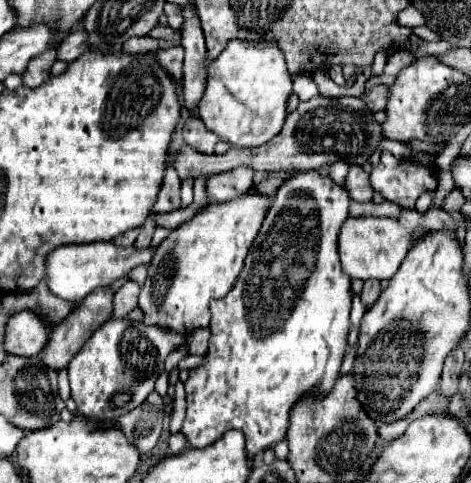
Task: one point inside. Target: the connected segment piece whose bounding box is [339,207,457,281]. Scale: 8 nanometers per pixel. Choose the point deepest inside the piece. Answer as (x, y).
(370, 247)

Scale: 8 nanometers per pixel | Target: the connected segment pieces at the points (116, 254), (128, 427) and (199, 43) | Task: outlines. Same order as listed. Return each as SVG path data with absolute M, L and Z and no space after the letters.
M111 241L103 243L87 243L87 245L63 245L53 249L45 259L45 283L49 291L69 303L79 305L93 289L105 287L125 273L129 273L133 267L141 263L149 263L153 257L153 247L135 251L133 247L115 247Z
M153 391L141 407L129 411L125 417L119 417L117 427L137 445L141 453L149 453L161 433L161 423L165 417L165 405L157 391Z
M185 7L185 23L181 31L183 31L181 45L185 47L181 89L183 89L185 109L193 113L201 101L201 95L205 93L205 81L207 81L207 47L199 25L199 17L195 15L193 7Z

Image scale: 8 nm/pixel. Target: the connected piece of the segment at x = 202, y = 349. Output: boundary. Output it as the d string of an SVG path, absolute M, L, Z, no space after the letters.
M197 329L195 333L189 335L189 355L205 355L207 353L207 343L209 343L209 329Z

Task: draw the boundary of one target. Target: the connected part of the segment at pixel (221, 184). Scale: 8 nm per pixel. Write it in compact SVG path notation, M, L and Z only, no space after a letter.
M241 165L237 169L225 171L221 175L211 175L207 179L207 191L213 201L229 201L243 193L247 193L253 187L253 175L255 171L247 165Z

